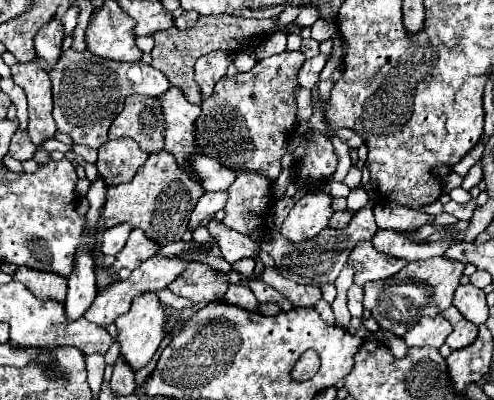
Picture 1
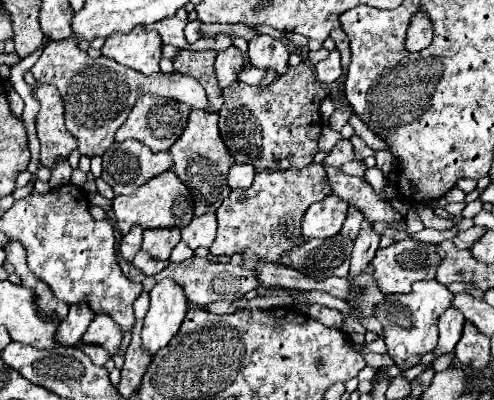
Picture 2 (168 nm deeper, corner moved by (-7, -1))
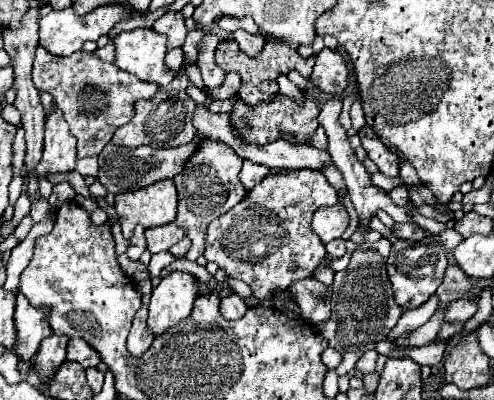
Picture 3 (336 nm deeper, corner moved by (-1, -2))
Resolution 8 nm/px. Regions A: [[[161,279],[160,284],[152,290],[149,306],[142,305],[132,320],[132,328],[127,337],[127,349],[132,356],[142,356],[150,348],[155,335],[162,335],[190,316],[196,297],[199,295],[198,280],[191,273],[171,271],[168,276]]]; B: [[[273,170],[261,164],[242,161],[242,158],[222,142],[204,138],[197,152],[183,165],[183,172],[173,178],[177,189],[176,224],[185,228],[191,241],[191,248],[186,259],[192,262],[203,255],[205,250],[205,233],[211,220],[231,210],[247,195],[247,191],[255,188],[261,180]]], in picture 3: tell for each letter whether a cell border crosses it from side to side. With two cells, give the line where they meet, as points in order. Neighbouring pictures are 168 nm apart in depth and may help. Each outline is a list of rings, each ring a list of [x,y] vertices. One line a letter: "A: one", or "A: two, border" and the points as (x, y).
A: two, border (149, 306), (146, 325), (155, 334)
B: two, border (243, 161), (238, 176), (247, 190)

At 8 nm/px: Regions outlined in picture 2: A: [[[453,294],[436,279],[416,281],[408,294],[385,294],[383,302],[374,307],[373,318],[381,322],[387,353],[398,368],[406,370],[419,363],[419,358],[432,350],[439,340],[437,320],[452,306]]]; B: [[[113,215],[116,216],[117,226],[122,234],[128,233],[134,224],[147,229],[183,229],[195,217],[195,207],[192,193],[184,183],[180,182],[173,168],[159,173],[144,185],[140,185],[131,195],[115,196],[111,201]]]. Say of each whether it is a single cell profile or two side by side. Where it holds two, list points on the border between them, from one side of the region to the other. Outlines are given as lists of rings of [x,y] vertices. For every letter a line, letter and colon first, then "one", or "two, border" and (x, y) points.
A: one
B: one

